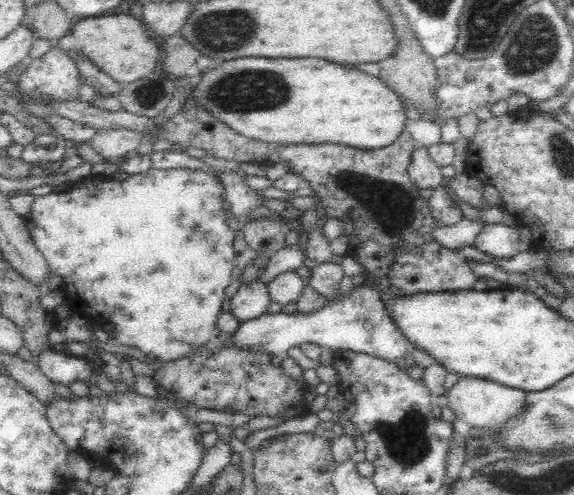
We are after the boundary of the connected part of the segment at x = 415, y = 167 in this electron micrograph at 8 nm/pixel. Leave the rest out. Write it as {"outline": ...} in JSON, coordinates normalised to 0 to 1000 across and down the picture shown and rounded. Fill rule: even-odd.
{"outline":[[[739,295],[720,307],[720,327],[711,354],[721,374],[733,384],[760,384],[775,366],[768,354],[768,337],[761,335],[744,313]]]}

